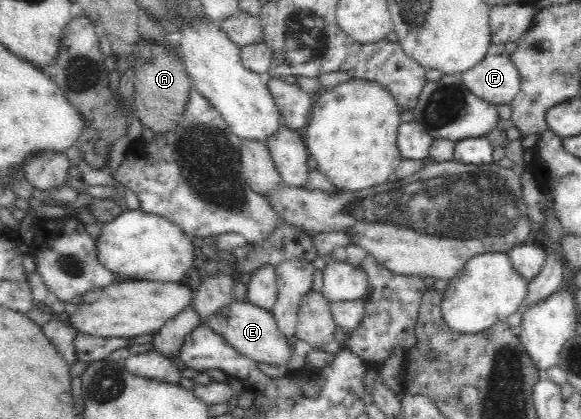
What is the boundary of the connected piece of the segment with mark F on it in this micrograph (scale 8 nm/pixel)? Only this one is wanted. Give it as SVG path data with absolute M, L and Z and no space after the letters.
M489 51L473 69L462 74L465 86L491 104L510 104L520 91L520 75L507 53Z

